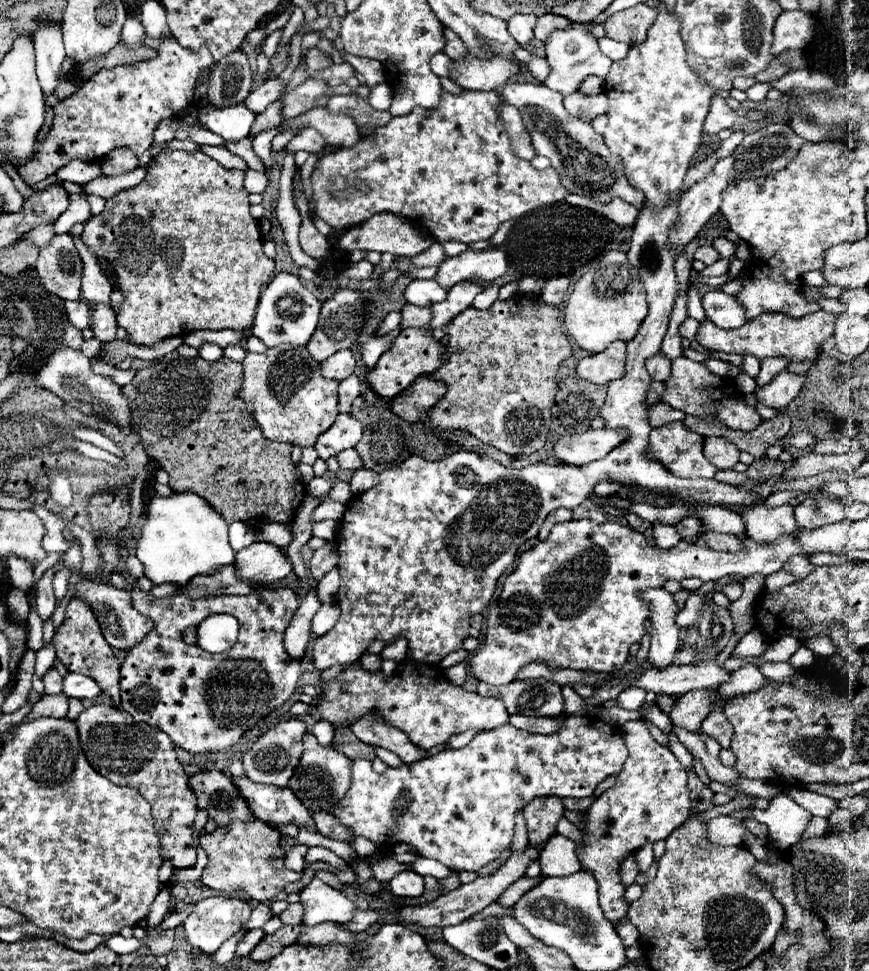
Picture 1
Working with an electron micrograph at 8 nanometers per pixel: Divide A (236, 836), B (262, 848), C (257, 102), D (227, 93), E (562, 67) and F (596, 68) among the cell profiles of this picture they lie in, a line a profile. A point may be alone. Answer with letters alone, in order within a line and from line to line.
A B
C
D
E F

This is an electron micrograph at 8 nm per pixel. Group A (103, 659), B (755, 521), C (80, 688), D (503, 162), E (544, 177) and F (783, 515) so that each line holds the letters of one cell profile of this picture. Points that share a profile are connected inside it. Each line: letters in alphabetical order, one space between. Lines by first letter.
A
B F
C
D E

